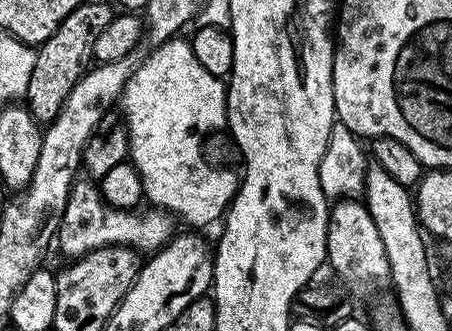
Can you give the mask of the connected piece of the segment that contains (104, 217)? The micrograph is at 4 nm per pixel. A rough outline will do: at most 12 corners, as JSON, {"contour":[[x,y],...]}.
{"contour":[[95,182],[72,184],[58,247],[72,261],[114,245],[155,253],[171,211],[123,211]]}

